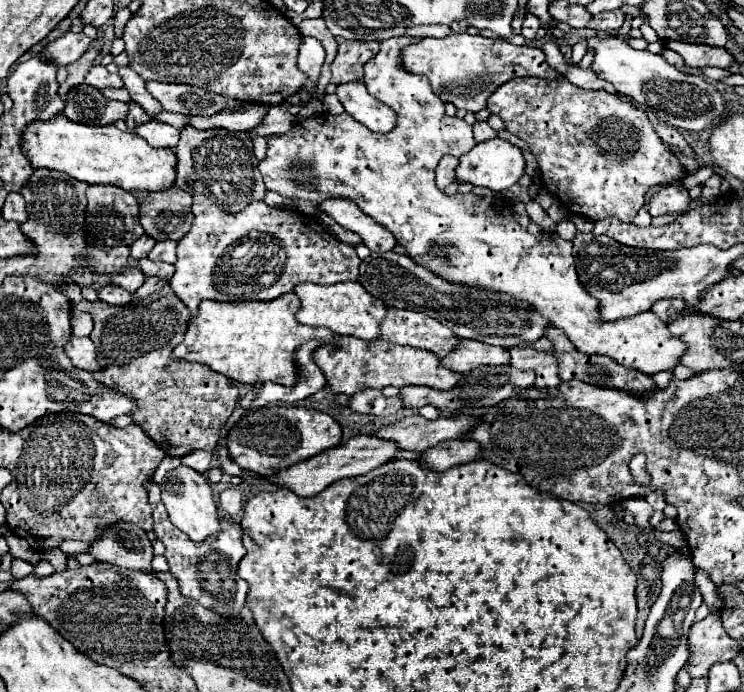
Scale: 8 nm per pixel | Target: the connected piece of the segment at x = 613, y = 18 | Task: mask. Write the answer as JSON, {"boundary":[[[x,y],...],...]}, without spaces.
{"boundary":[[[608,10],[602,14],[592,16],[588,28],[596,30],[596,32],[608,32],[608,30],[618,30],[624,24],[624,12],[622,10]]]}

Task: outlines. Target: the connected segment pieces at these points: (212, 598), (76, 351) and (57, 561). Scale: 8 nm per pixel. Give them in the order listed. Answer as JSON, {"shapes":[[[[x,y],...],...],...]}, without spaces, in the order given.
{"shapes":[[[[146,482],[150,506],[154,514],[154,532],[158,540],[166,546],[166,560],[170,564],[170,572],[180,584],[180,592],[184,596],[196,598],[204,608],[212,608],[220,614],[240,614],[246,602],[246,582],[238,576],[238,562],[246,554],[242,546],[242,528],[238,524],[222,520],[222,532],[216,538],[208,538],[204,546],[196,546],[182,530],[178,530],[166,514],[166,508],[160,500],[160,488],[154,482]]],[[[72,336],[70,342],[66,342],[64,352],[68,354],[68,358],[72,360],[72,364],[76,368],[88,370],[88,372],[98,370],[96,352],[94,352],[94,346],[92,346],[90,338],[76,338],[76,336]]],[[[54,548],[54,550],[48,550],[48,552],[42,552],[42,558],[46,558],[58,572],[60,570],[66,570],[66,560],[68,556],[60,550],[60,548]]]]}

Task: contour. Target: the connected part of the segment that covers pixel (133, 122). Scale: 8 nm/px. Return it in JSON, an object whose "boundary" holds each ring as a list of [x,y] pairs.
{"boundary":[[[134,102],[130,104],[130,112],[128,112],[128,118],[126,118],[126,126],[130,128],[130,130],[134,130],[136,126],[140,126],[140,124],[144,124],[144,122],[148,122],[150,120],[150,116],[140,108],[140,106],[136,106]]]}

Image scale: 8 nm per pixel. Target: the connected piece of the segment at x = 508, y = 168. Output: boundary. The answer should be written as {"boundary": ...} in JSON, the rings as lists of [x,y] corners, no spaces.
{"boundary":[[[494,138],[482,144],[476,144],[470,152],[466,152],[464,156],[460,156],[460,162],[456,166],[456,182],[460,184],[472,184],[472,186],[482,186],[494,192],[502,192],[506,188],[510,188],[512,184],[518,182],[518,178],[524,174],[524,156],[520,152],[520,148],[516,148],[514,144]]]}

